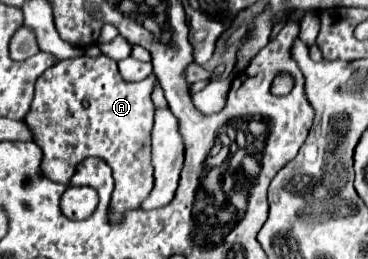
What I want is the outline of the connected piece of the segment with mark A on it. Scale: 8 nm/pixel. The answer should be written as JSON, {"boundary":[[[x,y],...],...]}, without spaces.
{"boundary":[[[79,56],[75,60],[61,60],[53,68],[45,70],[35,84],[35,98],[27,114],[27,124],[35,132],[35,142],[43,150],[41,170],[49,180],[67,184],[75,174],[79,162],[89,156],[105,160],[113,168],[115,190],[109,204],[109,222],[117,224],[123,220],[125,212],[141,208],[141,202],[149,196],[153,188],[153,166],[151,166],[151,128],[153,128],[153,92],[155,76],[141,82],[125,82],[117,70],[117,62],[107,56]]]}

